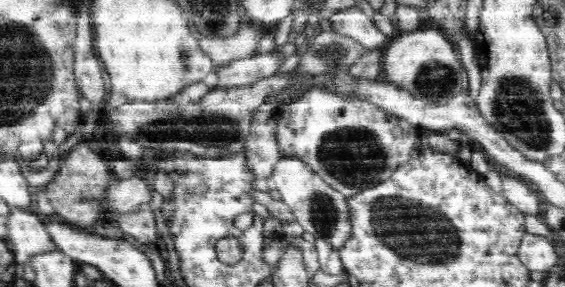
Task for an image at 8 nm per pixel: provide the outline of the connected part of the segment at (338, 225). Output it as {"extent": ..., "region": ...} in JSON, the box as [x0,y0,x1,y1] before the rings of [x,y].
{"extent":[270,154,352,250],"region":[[[287,154],[281,155],[270,181],[281,193],[281,200],[292,210],[296,223],[299,223],[306,233],[314,235],[315,238],[326,237],[337,250],[344,245],[344,241],[348,241],[348,237],[352,235],[348,198],[332,189],[319,174],[311,170],[306,161],[300,161],[299,157],[287,157]]]}

